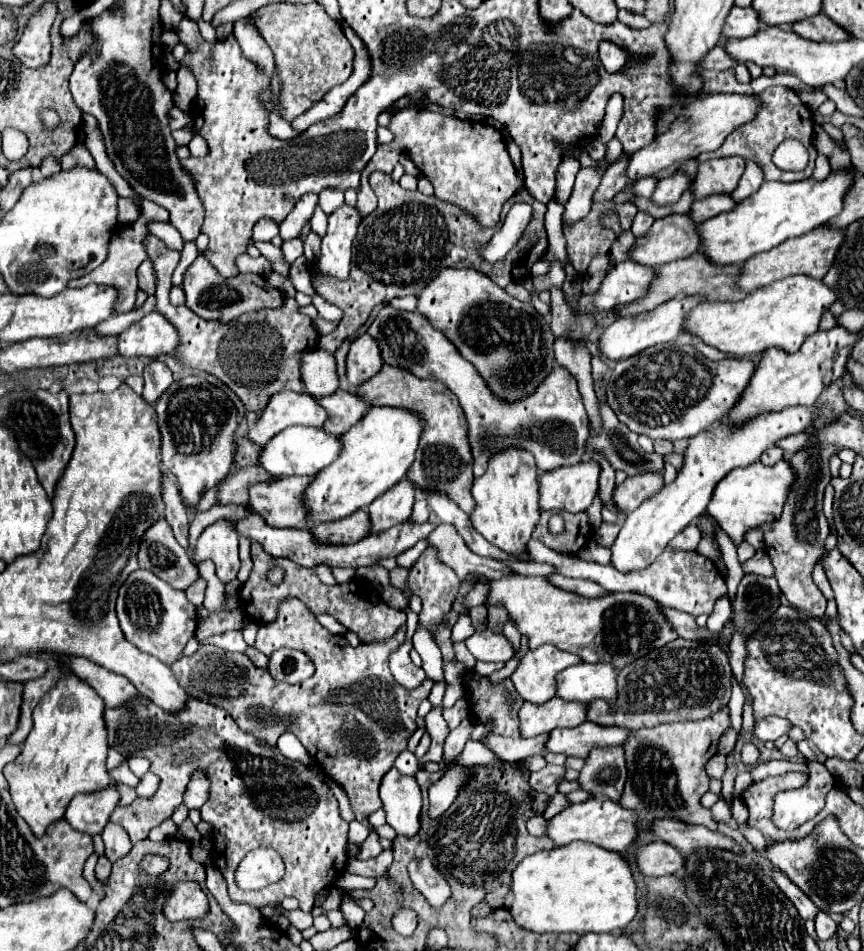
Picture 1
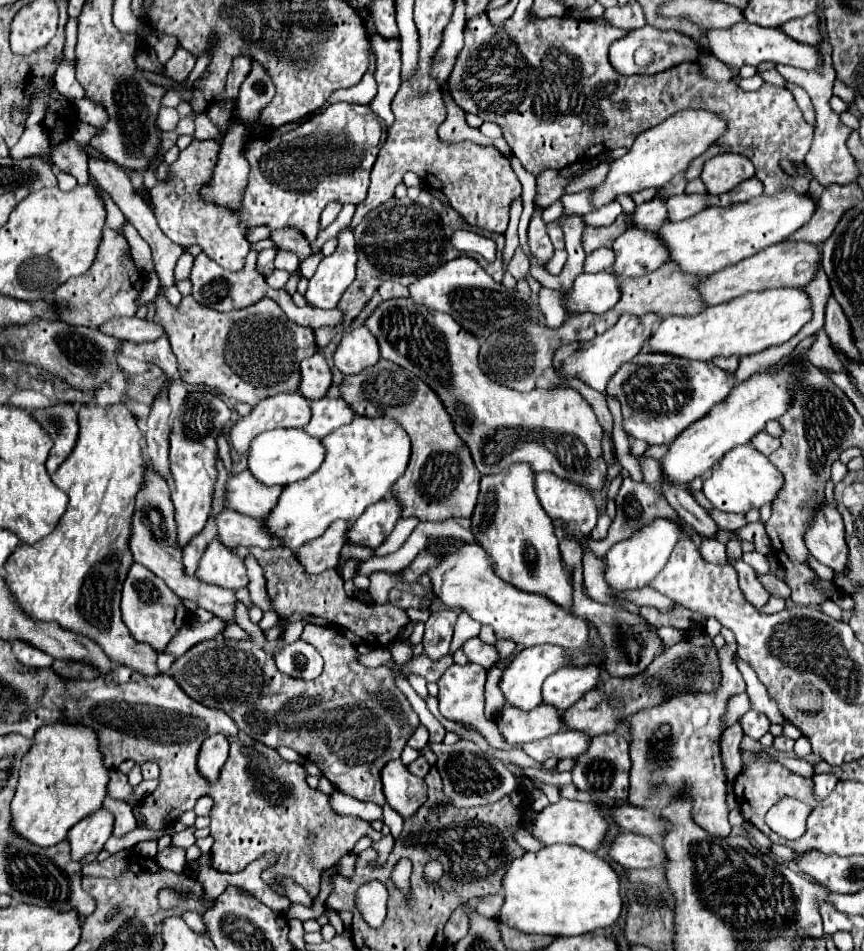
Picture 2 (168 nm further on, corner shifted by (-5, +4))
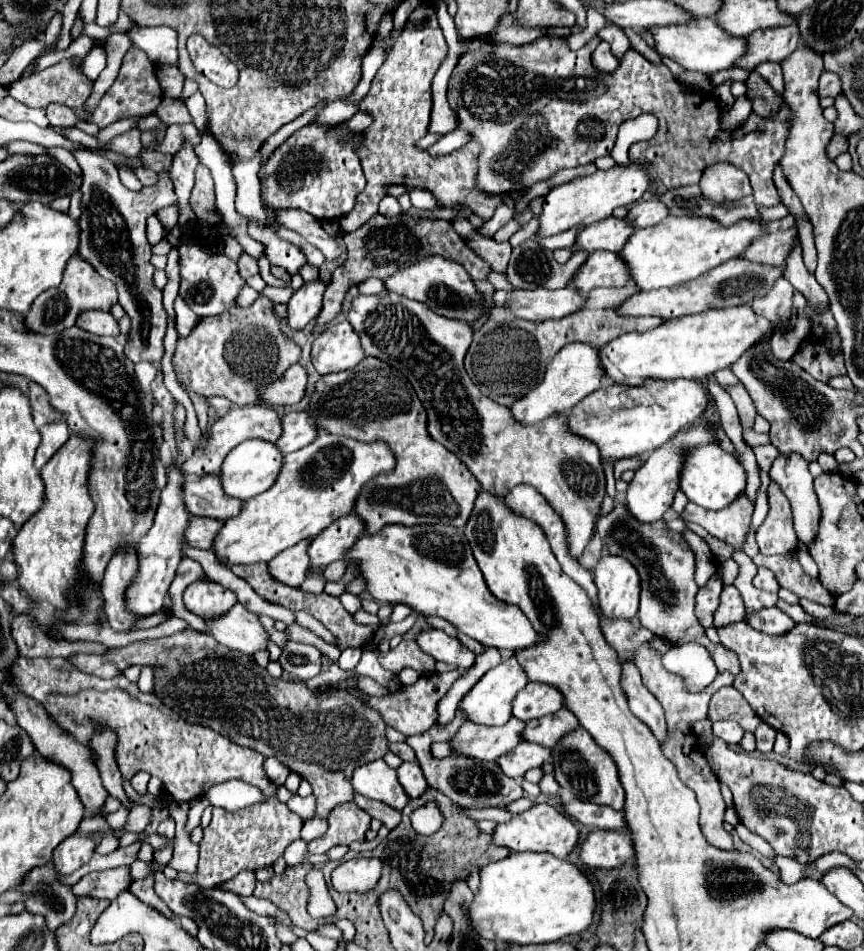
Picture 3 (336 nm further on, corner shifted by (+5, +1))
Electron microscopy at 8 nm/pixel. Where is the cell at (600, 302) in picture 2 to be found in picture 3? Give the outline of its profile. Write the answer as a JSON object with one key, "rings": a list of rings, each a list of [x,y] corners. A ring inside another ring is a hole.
{"rings":[[[539,287],[535,291],[513,291],[513,295],[507,301],[507,309],[519,319],[547,321],[575,313],[579,307],[583,307],[583,303],[585,297],[573,287],[563,287],[555,291]]]}

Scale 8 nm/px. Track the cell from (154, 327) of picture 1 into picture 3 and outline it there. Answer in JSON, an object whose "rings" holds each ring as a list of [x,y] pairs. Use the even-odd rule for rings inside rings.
{"rings":[[[101,309],[81,311],[79,321],[75,325],[93,335],[119,335],[117,321],[107,311],[101,311]]]}

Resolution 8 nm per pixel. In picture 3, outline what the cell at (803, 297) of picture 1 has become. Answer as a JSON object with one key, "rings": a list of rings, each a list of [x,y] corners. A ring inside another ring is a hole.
{"rings":[[[749,305],[707,309],[699,315],[663,321],[659,327],[643,333],[635,331],[621,335],[601,347],[599,359],[605,377],[627,387],[641,387],[647,379],[705,381],[715,371],[735,363],[751,345],[761,341],[765,333],[773,333],[771,323],[765,317],[755,315]]]}

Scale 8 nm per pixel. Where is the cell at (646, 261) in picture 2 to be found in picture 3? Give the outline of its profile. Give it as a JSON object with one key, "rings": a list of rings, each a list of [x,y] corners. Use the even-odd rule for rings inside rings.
{"rings":[[[597,251],[587,257],[583,267],[579,267],[571,279],[571,285],[581,295],[587,295],[597,287],[625,287],[627,281],[629,275],[625,263],[615,253]]]}

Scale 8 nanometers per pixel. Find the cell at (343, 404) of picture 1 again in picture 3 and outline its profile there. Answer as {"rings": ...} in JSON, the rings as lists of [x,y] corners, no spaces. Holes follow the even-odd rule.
{"rings":[[[293,411],[293,413],[283,415],[281,427],[283,427],[283,435],[277,439],[275,447],[279,447],[279,451],[283,455],[309,445],[317,437],[315,423],[311,423],[311,419],[305,411],[299,411],[299,413]]]}

